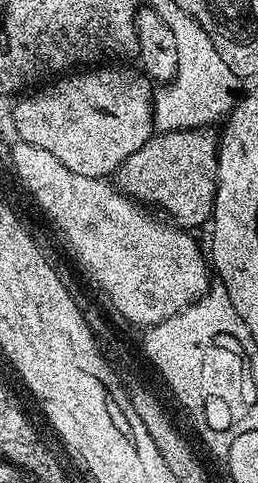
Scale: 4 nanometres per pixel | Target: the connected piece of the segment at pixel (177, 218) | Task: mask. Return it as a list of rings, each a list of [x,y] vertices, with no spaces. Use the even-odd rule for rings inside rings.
[[[204,127],[172,133],[156,132],[119,166],[117,178],[123,192],[144,206],[167,209],[166,216],[188,231],[195,231],[198,225],[206,226],[215,212],[215,192],[219,182],[219,138],[213,130]]]

